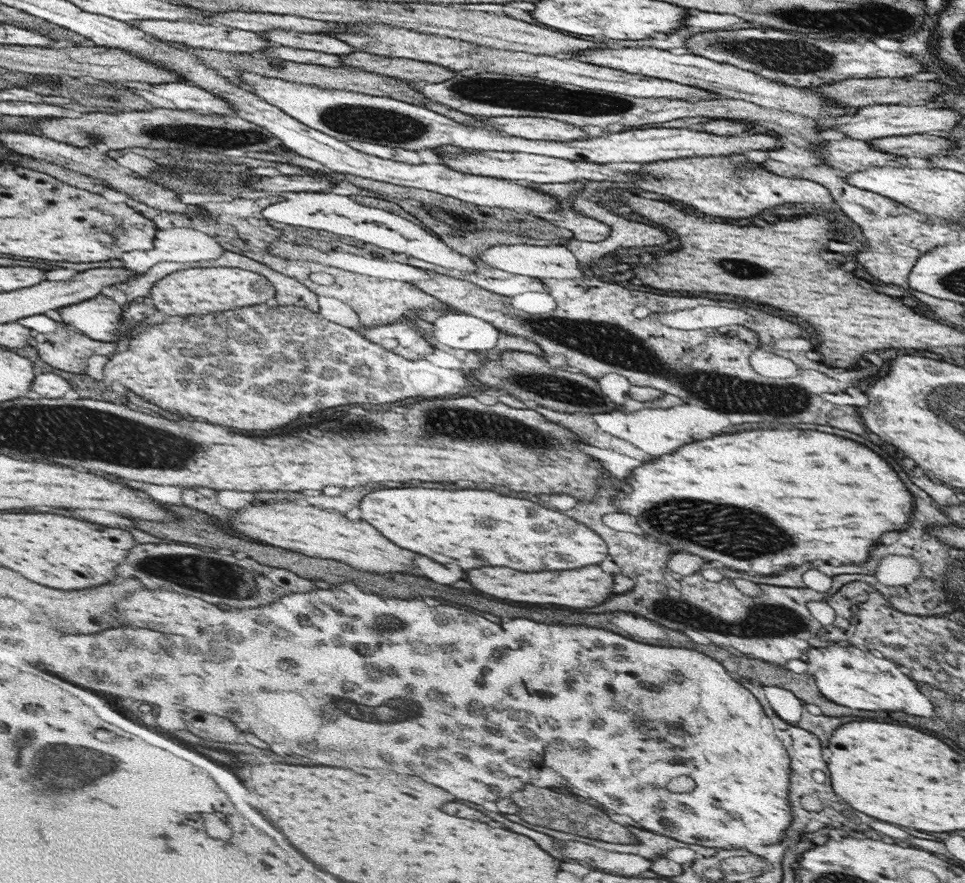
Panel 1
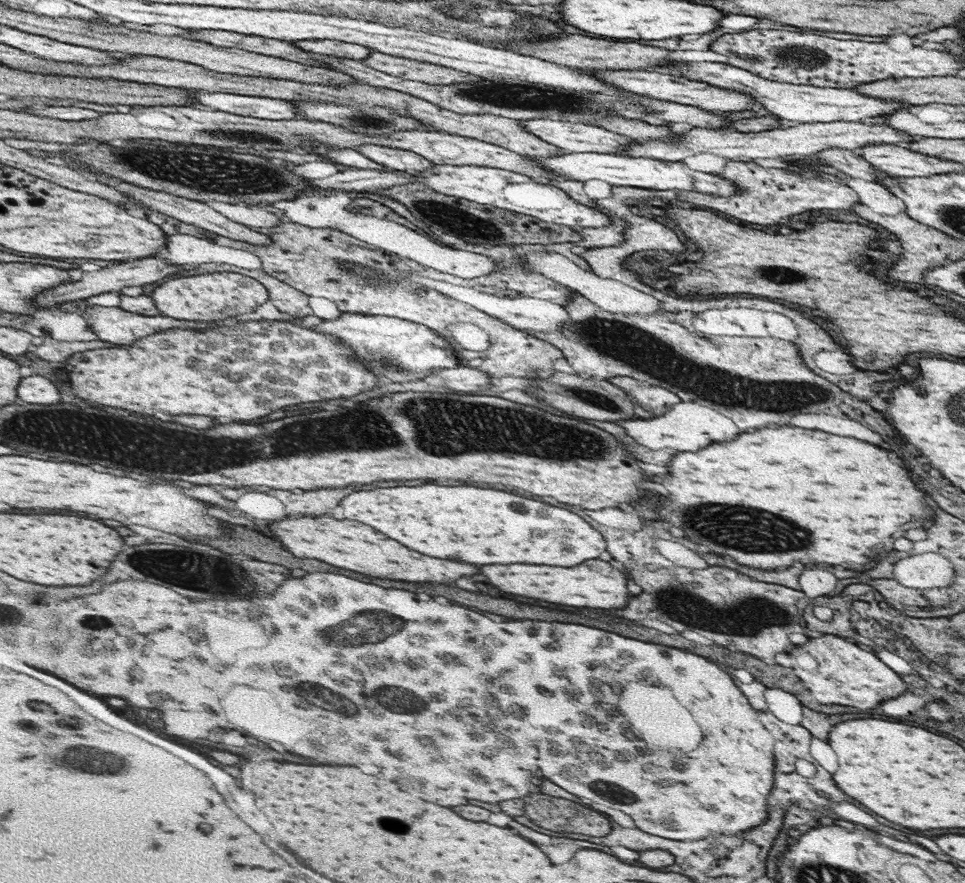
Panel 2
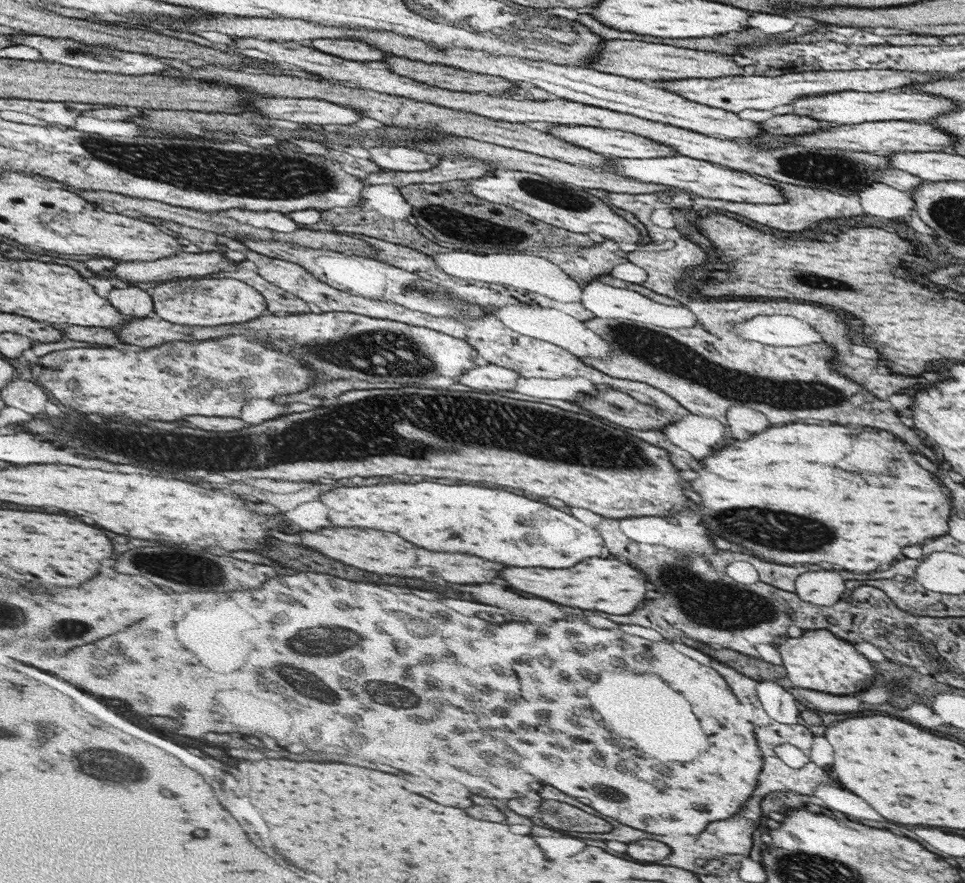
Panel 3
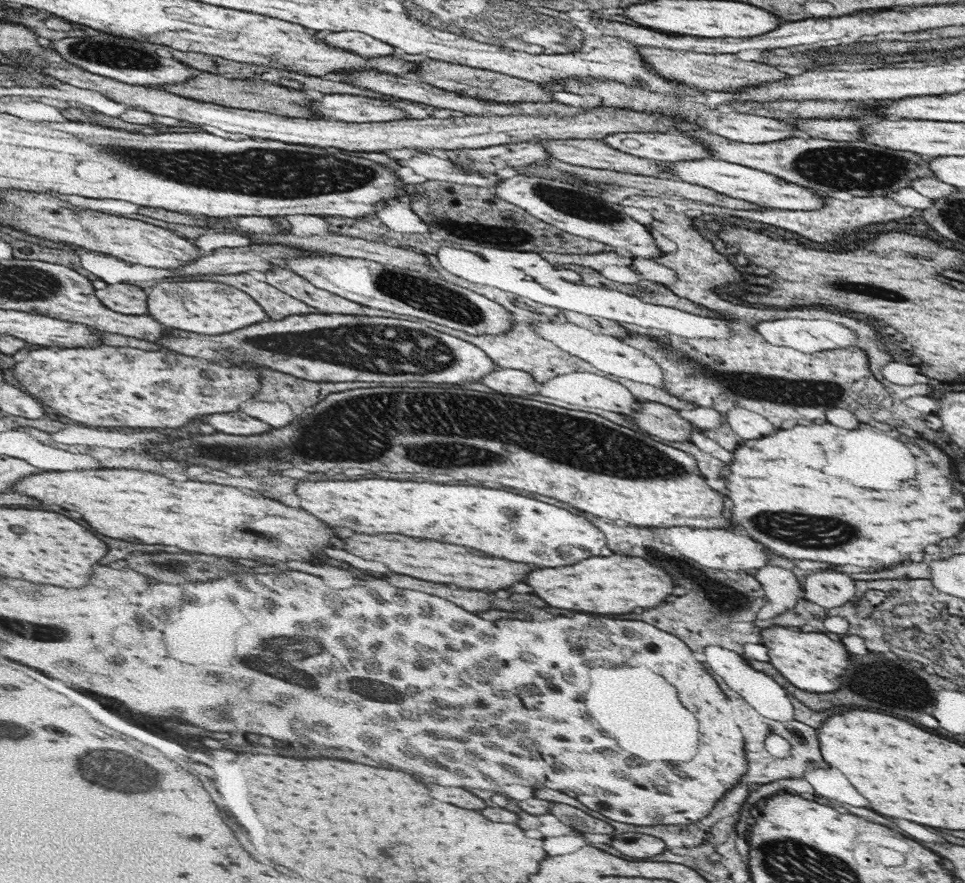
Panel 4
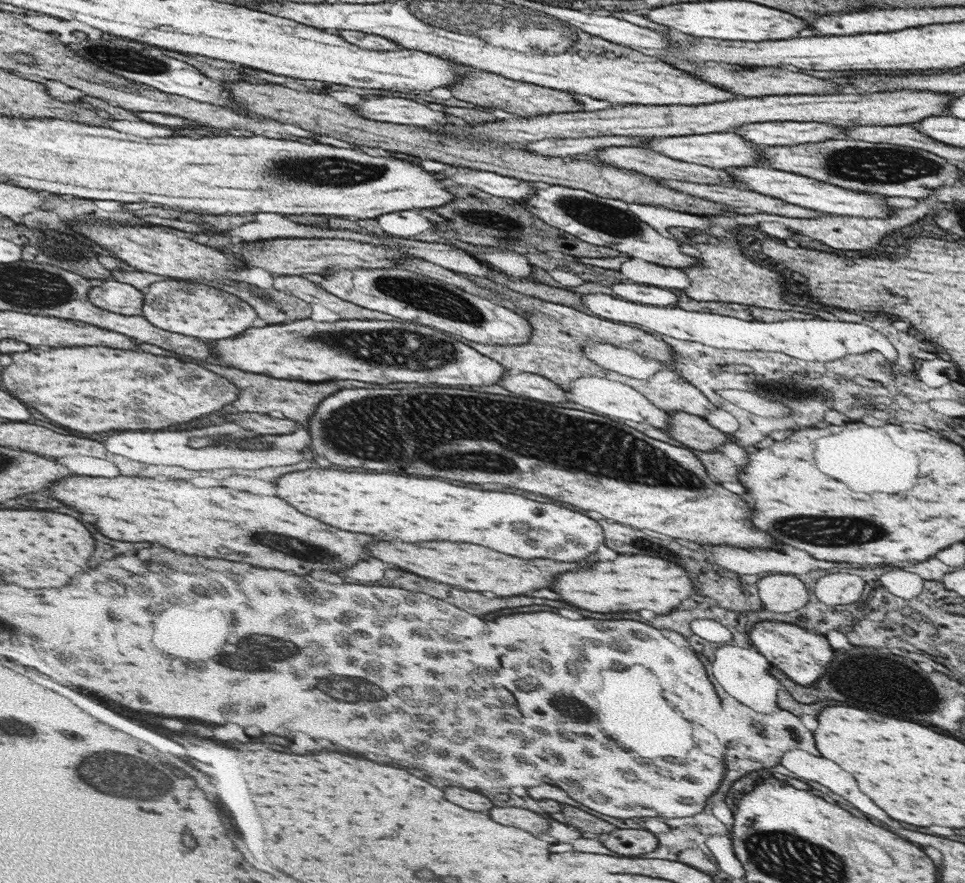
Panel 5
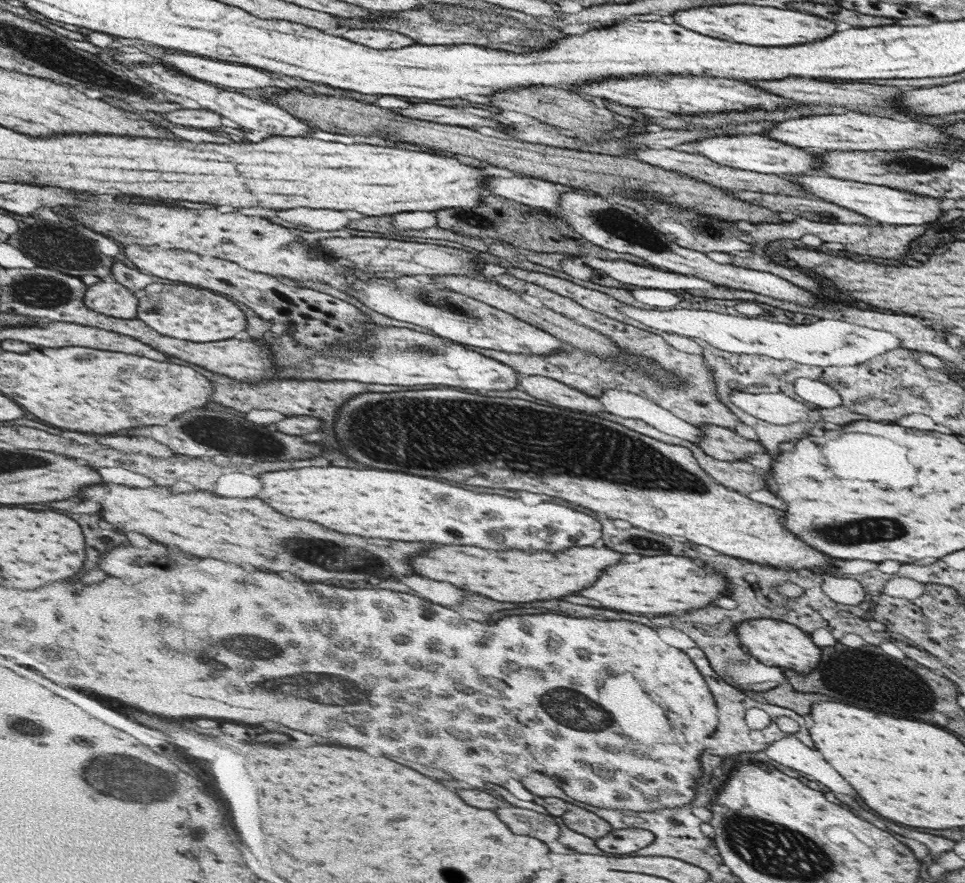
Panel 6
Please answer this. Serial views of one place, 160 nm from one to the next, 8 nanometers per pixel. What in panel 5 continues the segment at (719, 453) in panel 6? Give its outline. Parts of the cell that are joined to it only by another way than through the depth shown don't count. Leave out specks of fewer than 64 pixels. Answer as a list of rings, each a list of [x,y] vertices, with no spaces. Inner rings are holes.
[[[683,411],[668,413],[669,426],[664,429],[677,444],[688,449],[702,452],[716,451],[720,445],[734,442],[732,435],[714,428],[702,417],[693,416]]]

